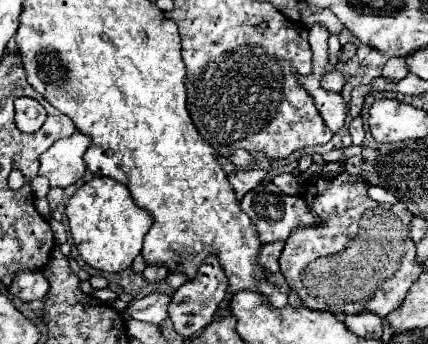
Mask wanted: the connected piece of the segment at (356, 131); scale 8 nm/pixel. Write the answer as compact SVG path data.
M354 118L350 122L350 136L352 136L352 142L362 146L362 140L364 140L364 128L362 128L362 118Z

